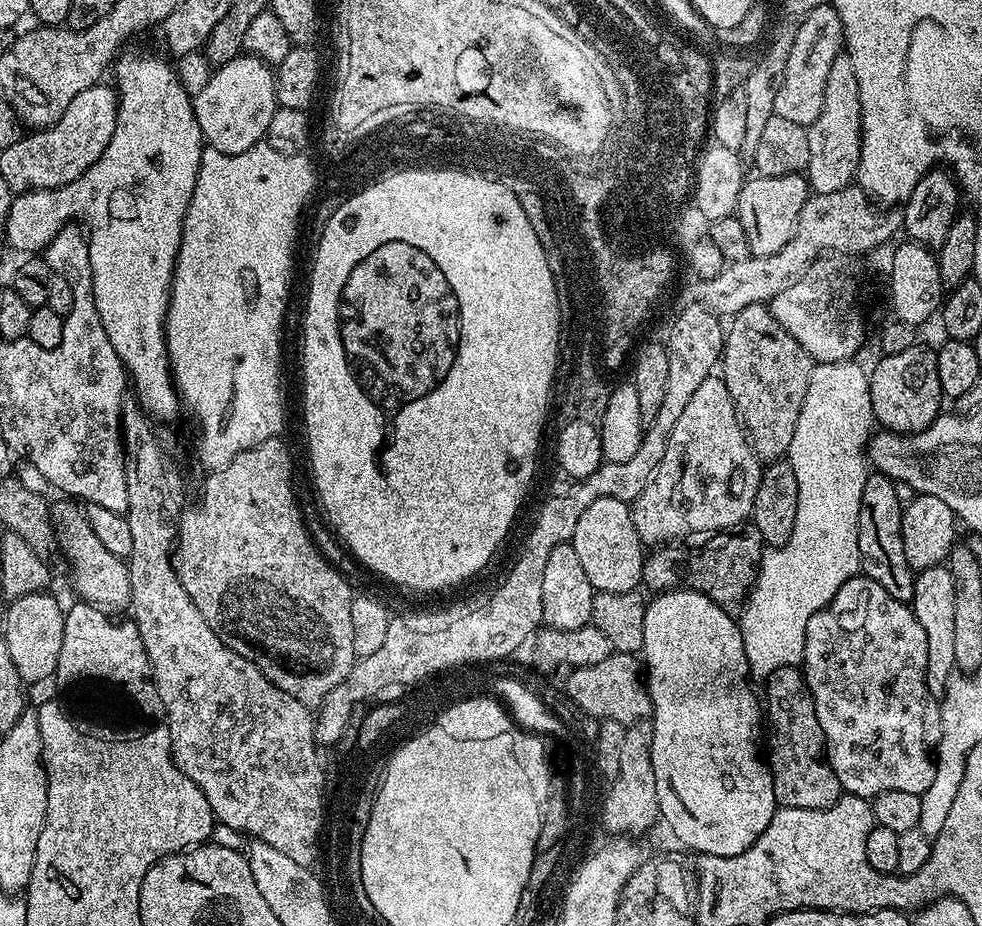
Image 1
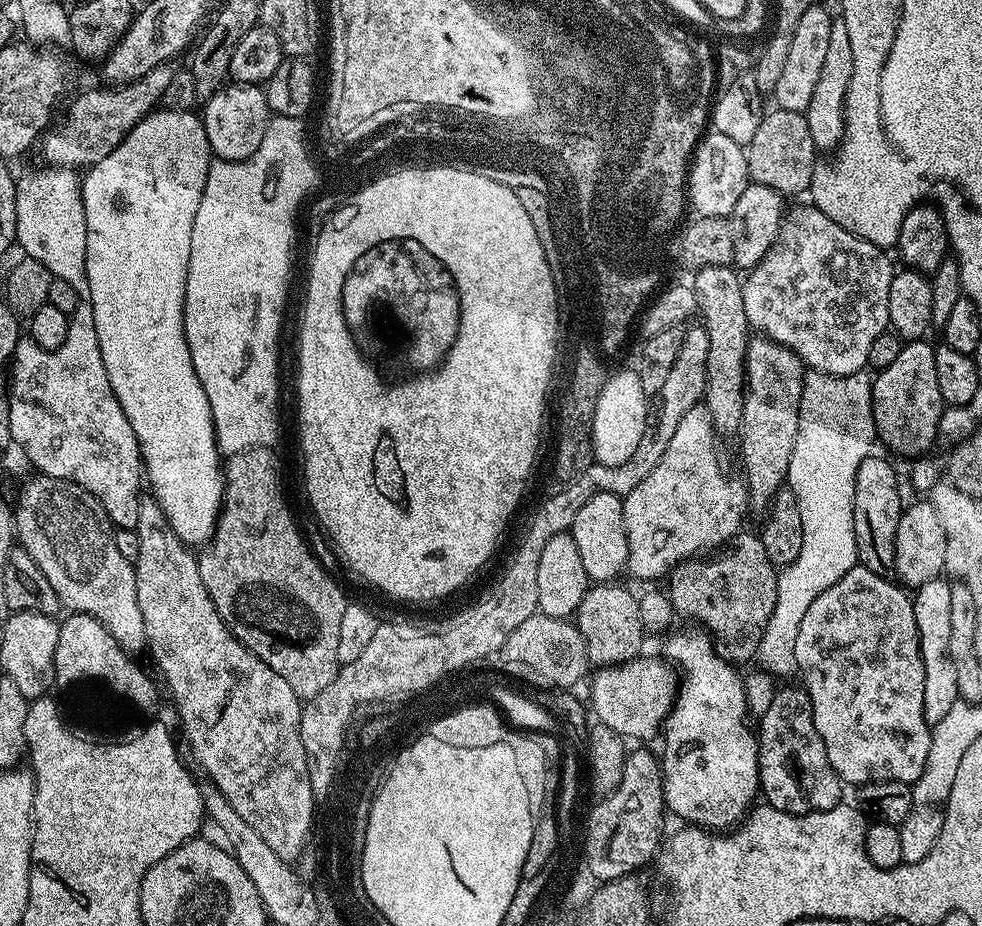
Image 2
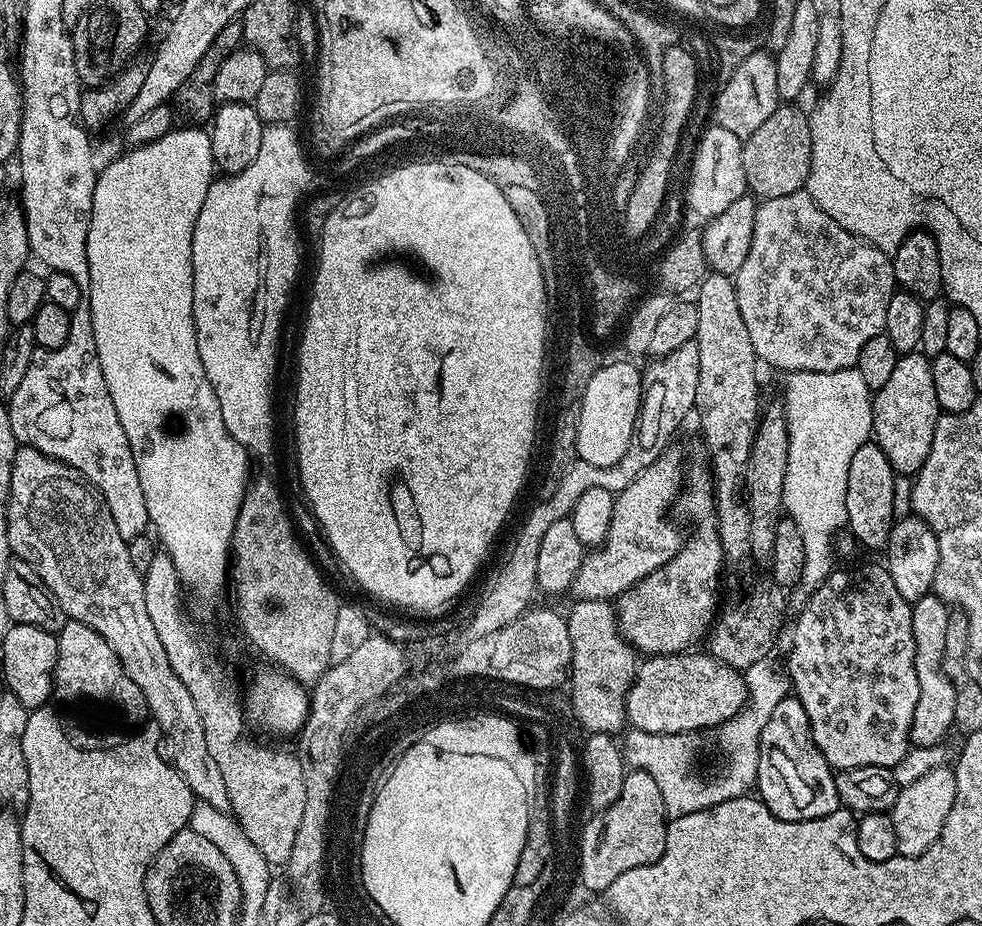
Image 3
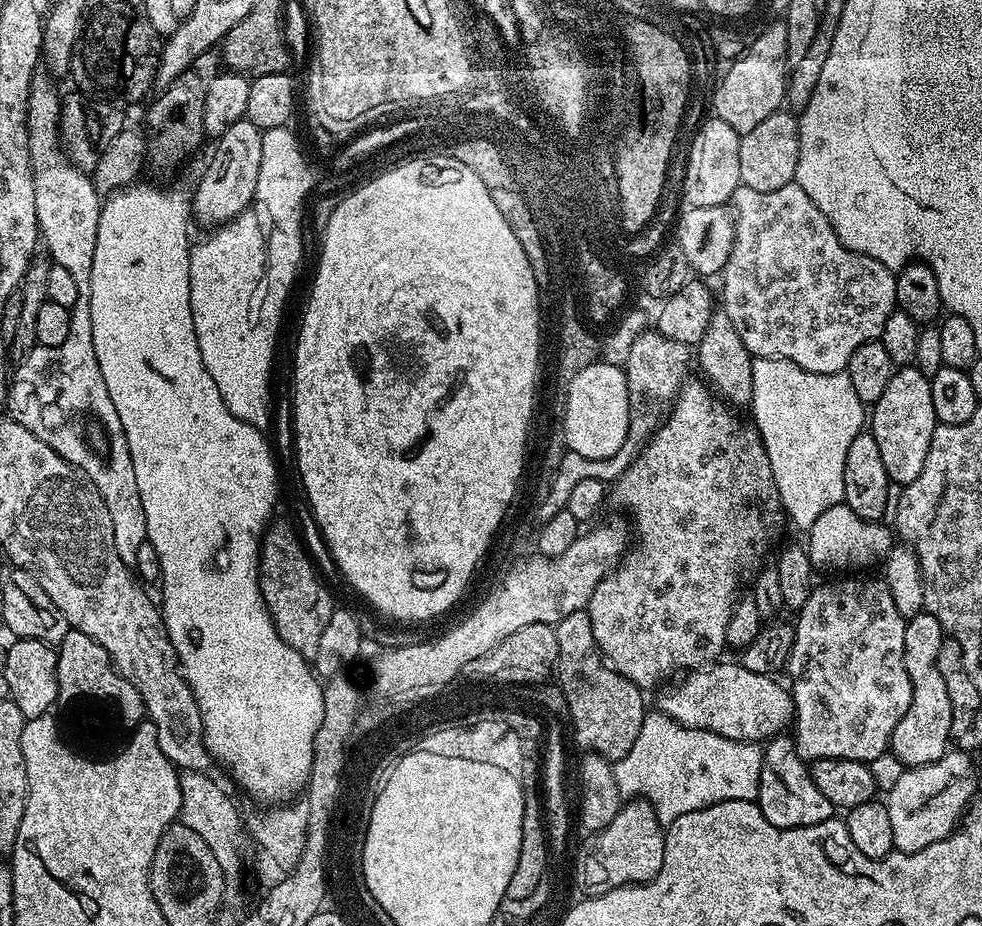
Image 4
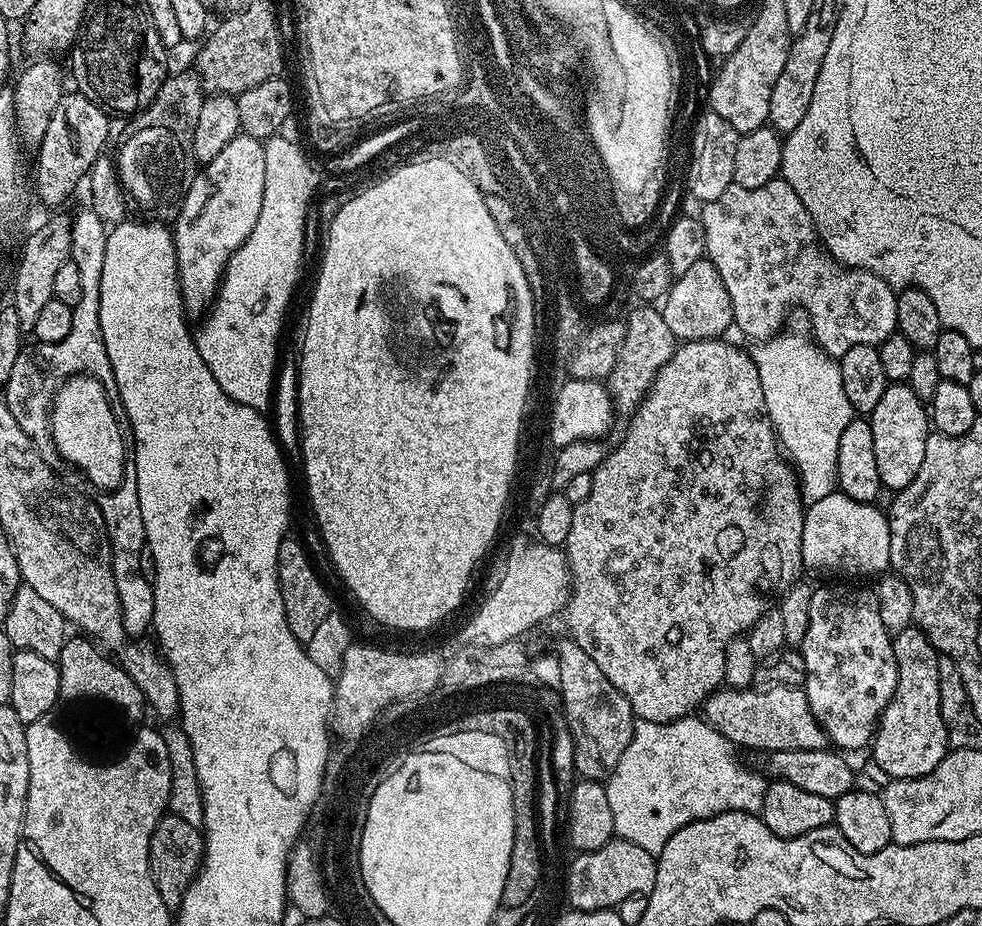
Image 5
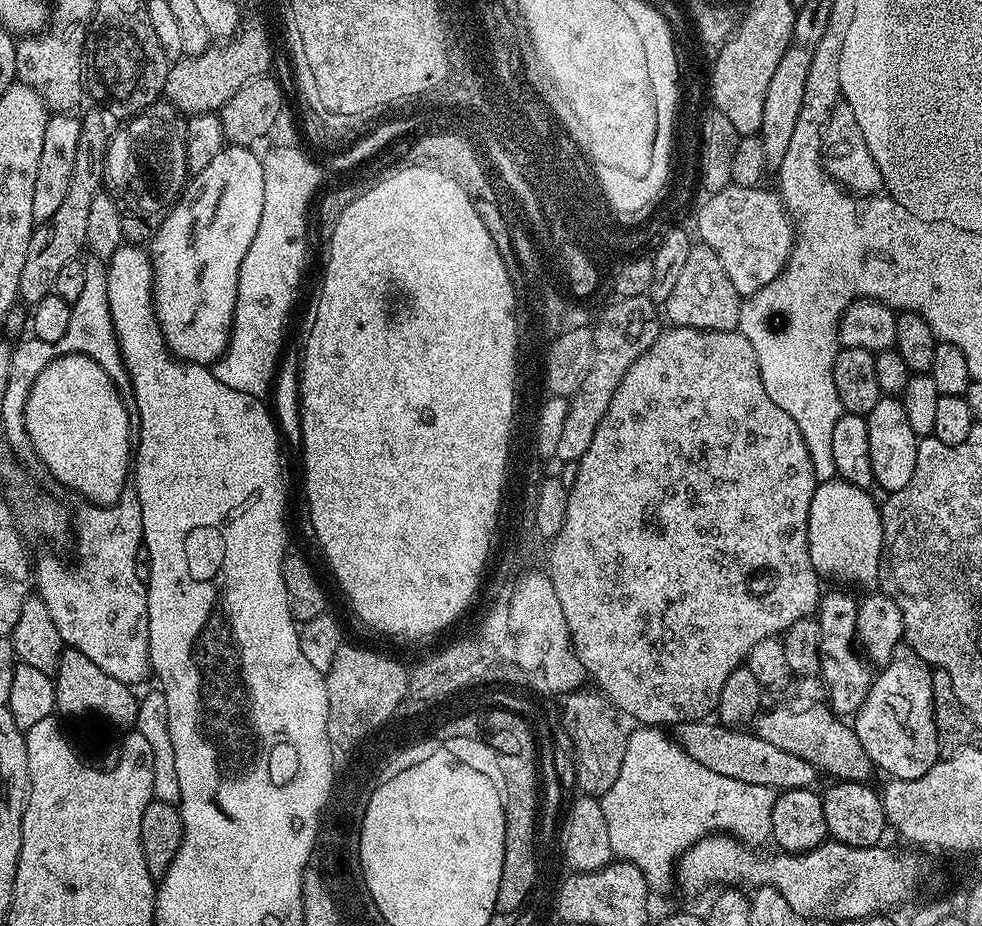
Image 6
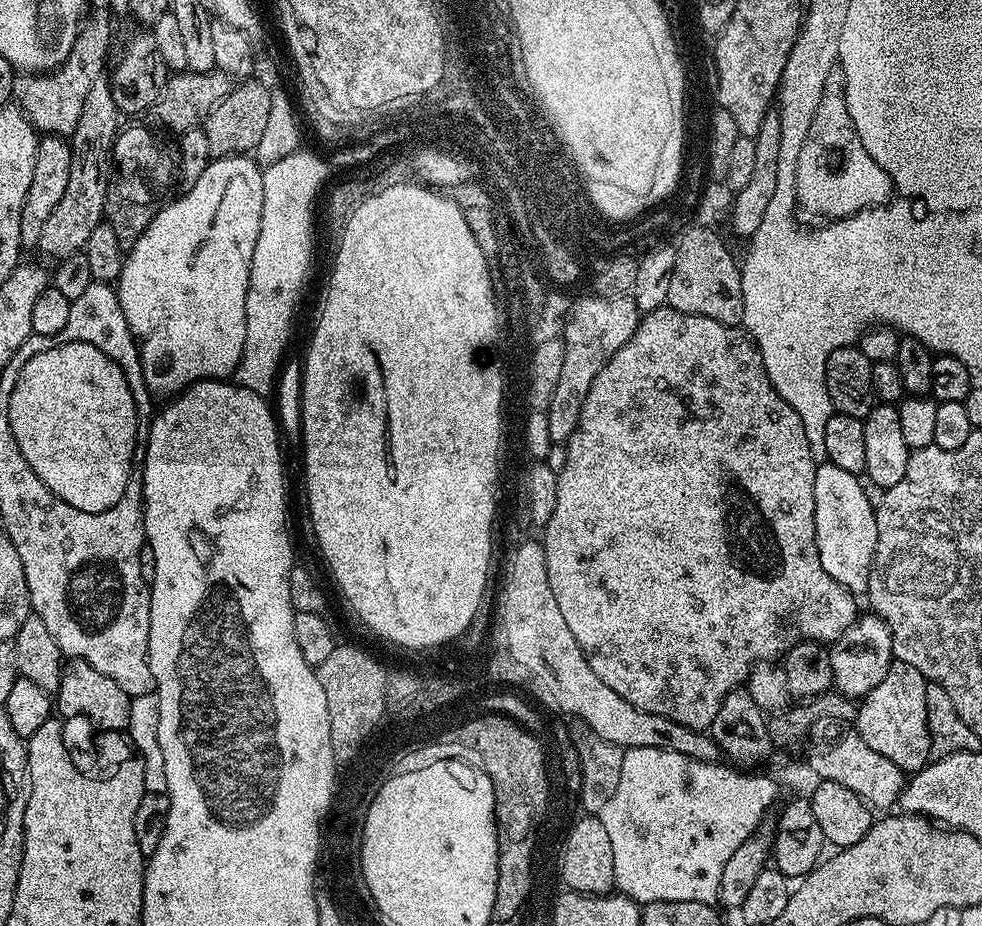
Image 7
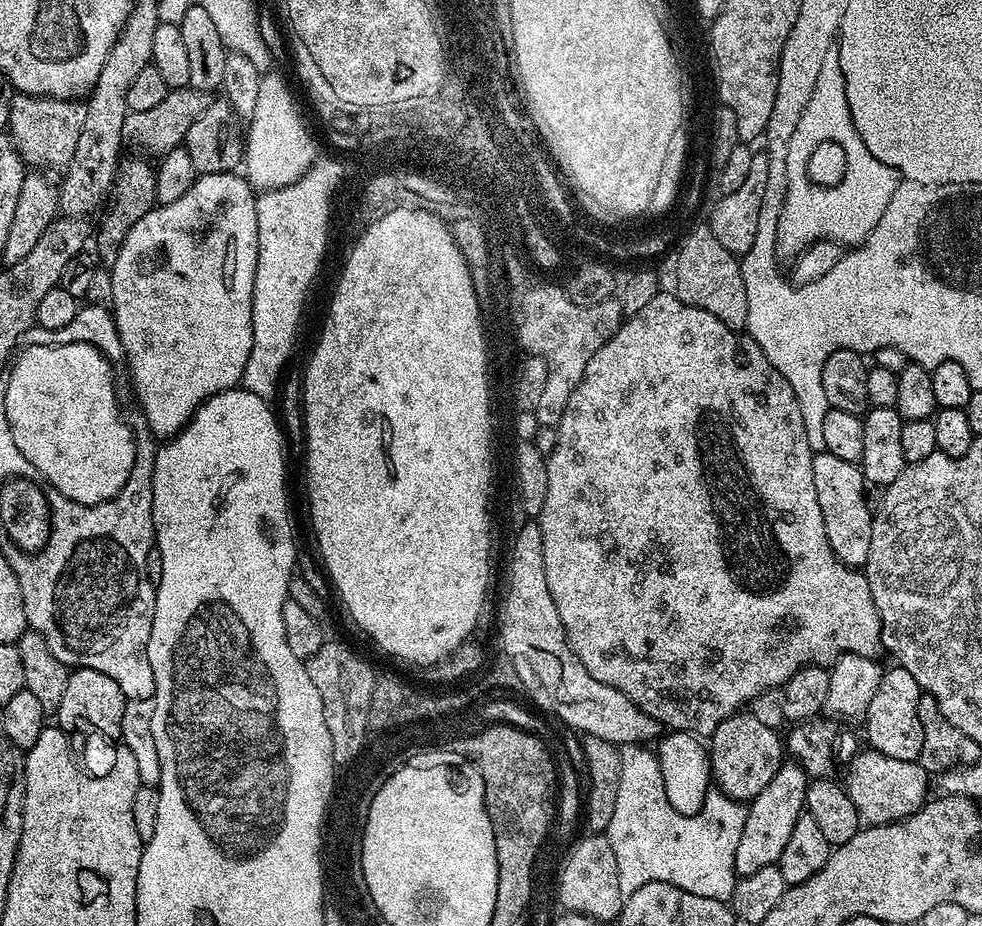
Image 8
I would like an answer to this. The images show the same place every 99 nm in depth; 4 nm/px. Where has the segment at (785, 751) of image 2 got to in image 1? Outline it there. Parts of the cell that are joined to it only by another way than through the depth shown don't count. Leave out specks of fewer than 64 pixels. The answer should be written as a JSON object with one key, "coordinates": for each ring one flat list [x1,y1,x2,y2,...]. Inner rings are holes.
{"coordinates":[[799,667,779,668,767,677,768,704,766,700,766,759,774,778,776,802,782,808,829,808,840,801,842,789,834,770,828,765,828,756,824,752,822,726,818,726,818,714,814,710,814,698,810,686,806,686,804,673]]}

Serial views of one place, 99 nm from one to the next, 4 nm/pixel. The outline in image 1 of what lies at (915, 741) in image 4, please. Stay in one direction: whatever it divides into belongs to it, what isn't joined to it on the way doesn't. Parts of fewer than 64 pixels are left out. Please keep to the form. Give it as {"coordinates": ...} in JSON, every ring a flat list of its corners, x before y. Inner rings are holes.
{"coordinates":[[946,566,921,568,914,576,914,594,910,601,912,613,918,618,922,630,926,630,926,686,936,697,943,697,954,662,954,578]]}

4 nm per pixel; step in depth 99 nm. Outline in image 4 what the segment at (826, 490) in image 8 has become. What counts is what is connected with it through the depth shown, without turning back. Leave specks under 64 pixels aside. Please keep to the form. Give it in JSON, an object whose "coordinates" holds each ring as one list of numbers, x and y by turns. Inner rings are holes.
{"coordinates":[[845,503,830,506,807,529,806,547,813,569,829,568,832,574,856,574,859,568,872,568,888,556,894,543,894,532,887,523,858,518]]}

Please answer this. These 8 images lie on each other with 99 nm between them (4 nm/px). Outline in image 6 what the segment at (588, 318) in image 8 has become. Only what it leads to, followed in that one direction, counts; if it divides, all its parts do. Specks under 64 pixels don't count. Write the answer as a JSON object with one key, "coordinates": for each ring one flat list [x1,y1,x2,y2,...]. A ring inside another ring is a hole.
{"coordinates":[[631,296,619,307,612,308,600,324,596,340,599,340,599,359,596,359,595,368,588,375,587,383,583,384,570,400,570,407,563,423,562,435,559,437,555,459,557,461,577,461,586,454,590,442,594,438,594,430,602,422,610,402,614,398,614,390,622,382,626,370,638,359,661,334,662,316,651,296]]}

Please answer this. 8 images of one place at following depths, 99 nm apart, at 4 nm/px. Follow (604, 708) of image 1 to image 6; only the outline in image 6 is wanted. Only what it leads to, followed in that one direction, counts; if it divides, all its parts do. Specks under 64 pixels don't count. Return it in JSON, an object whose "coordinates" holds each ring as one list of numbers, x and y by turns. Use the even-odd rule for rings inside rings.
{"coordinates":[[796,698,793,704,780,704,777,708,761,711,754,724,756,735,766,738,766,742,779,746,797,758,803,758,816,767,817,773,824,772,833,781,871,781,874,765,858,742,856,729,832,711,827,703,809,703,804,698]]}

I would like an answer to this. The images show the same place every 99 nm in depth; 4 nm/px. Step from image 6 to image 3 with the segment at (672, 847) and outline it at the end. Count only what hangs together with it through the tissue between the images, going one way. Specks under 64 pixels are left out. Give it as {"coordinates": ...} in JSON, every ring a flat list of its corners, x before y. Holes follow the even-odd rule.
{"coordinates":[[777,655,760,658,754,664,744,670,744,685,747,688,748,697,733,720,727,720,719,728,715,729,716,752,720,757,716,760,716,773,713,776,699,776,696,773,696,751,700,748,700,736,694,732,679,732,678,734,650,734,646,730,632,728,629,736,622,740,624,763,629,769,637,768,646,770,654,782,658,782,658,790,662,794,662,802,666,806,669,817,682,814,694,814,698,810,706,810,715,804,721,804,727,800,733,800,739,796,747,795,756,784,758,758,760,757,760,738,763,727,771,717,771,712,779,702,791,695,792,679,789,678,787,663]]}

